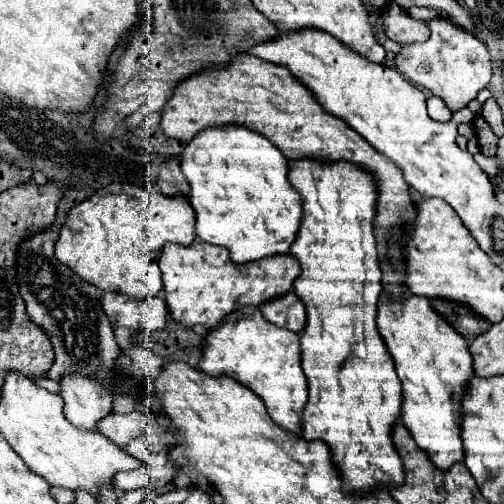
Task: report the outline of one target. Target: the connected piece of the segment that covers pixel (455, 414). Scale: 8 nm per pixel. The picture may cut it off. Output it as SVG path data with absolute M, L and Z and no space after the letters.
M387 295L379 297L379 309L377 309L377 329L393 357L395 371L403 383L403 425L413 435L415 443L429 455L431 463L439 471L447 471L455 463L463 463L463 445L461 445L461 401L467 393L469 379L473 379L473 367L471 367L471 353L467 341L437 317L433 313L429 299L409 295L403 301L391 301Z

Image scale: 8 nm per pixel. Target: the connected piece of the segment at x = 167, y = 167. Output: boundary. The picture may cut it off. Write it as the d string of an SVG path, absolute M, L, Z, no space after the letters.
M169 159L163 165L163 177L157 181L159 189L163 195L171 195L171 197L189 197L189 183L185 181L185 175L181 173L179 161L177 159Z

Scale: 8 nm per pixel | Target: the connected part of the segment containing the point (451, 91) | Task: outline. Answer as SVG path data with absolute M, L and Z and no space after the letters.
M435 19L429 21L431 37L423 43L413 43L409 47L401 44L401 49L395 57L397 71L409 77L413 83L429 89L433 95L441 97L445 105L455 113L463 107L469 105L477 97L477 93L487 87L491 75L493 75L493 65L491 65L491 55L487 47L473 37L471 33L465 33L463 29L455 27L447 19Z

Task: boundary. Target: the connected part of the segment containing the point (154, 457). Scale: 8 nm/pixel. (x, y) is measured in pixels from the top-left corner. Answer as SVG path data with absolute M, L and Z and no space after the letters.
M111 413L105 419L99 421L99 431L109 437L117 447L125 449L125 453L129 453L131 457L141 461L141 467L135 471L123 471L115 475L115 487L119 491L129 491L129 489L139 489L139 487L149 487L149 489L159 489L163 485L173 483L179 465L173 463L169 459L169 451L177 445L177 439L169 433L169 429L161 423L157 423L157 419L149 413L127 413L127 415L119 415L119 413Z

